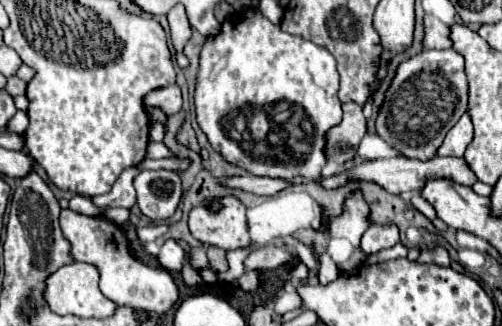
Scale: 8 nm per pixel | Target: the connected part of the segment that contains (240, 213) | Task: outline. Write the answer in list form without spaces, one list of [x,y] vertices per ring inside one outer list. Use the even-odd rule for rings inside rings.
[[[232,196],[222,200],[222,208],[216,214],[206,212],[206,204],[194,208],[188,224],[192,236],[202,244],[212,244],[226,252],[250,246],[246,206]]]

